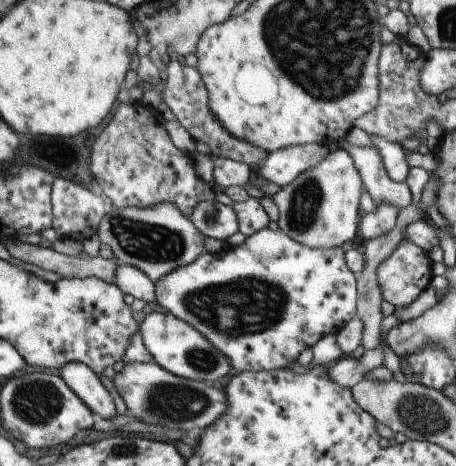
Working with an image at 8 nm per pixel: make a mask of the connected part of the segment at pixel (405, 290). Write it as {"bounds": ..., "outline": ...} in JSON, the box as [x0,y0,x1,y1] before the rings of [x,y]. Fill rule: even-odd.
{"bounds":[376,239,433,310],"outline":[[[402,239],[402,242],[396,246],[396,250],[376,268],[377,281],[383,300],[393,304],[396,310],[410,306],[422,291],[430,286],[430,280],[433,277],[431,263],[429,253],[416,244],[412,244],[410,240]]]}

